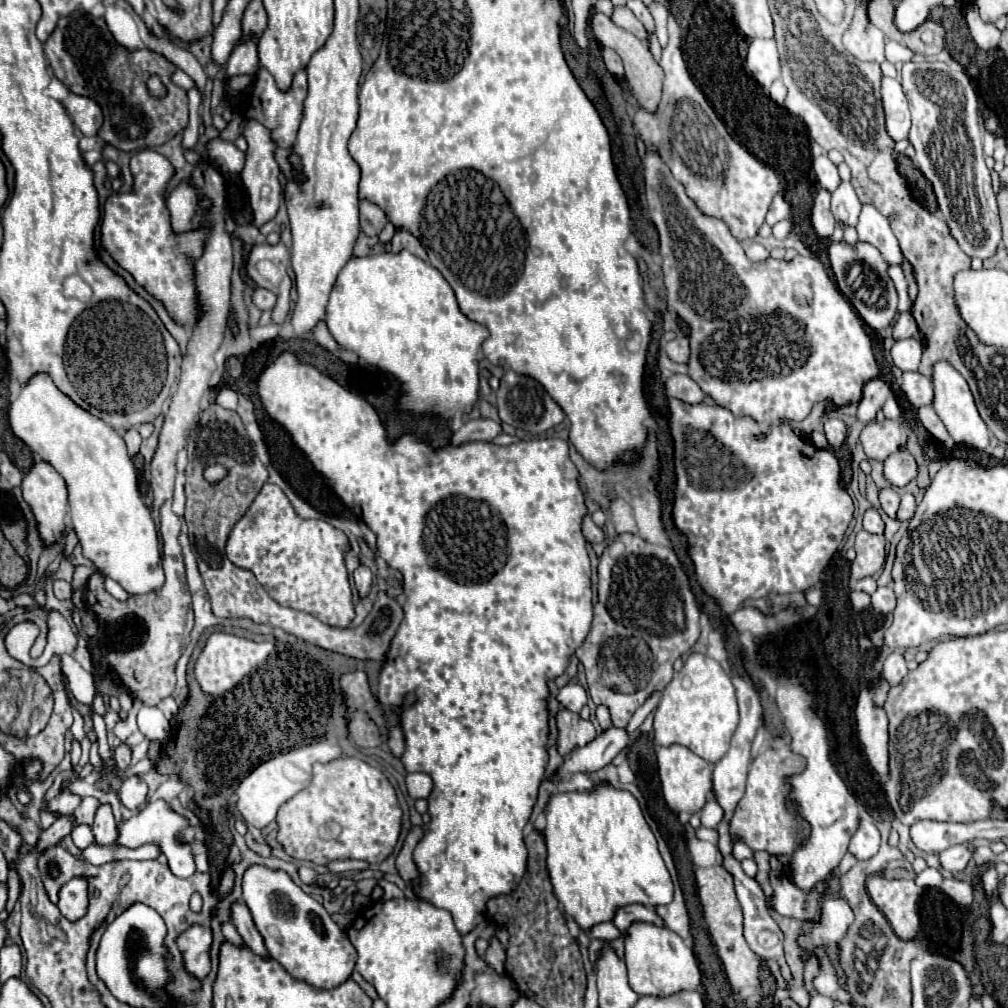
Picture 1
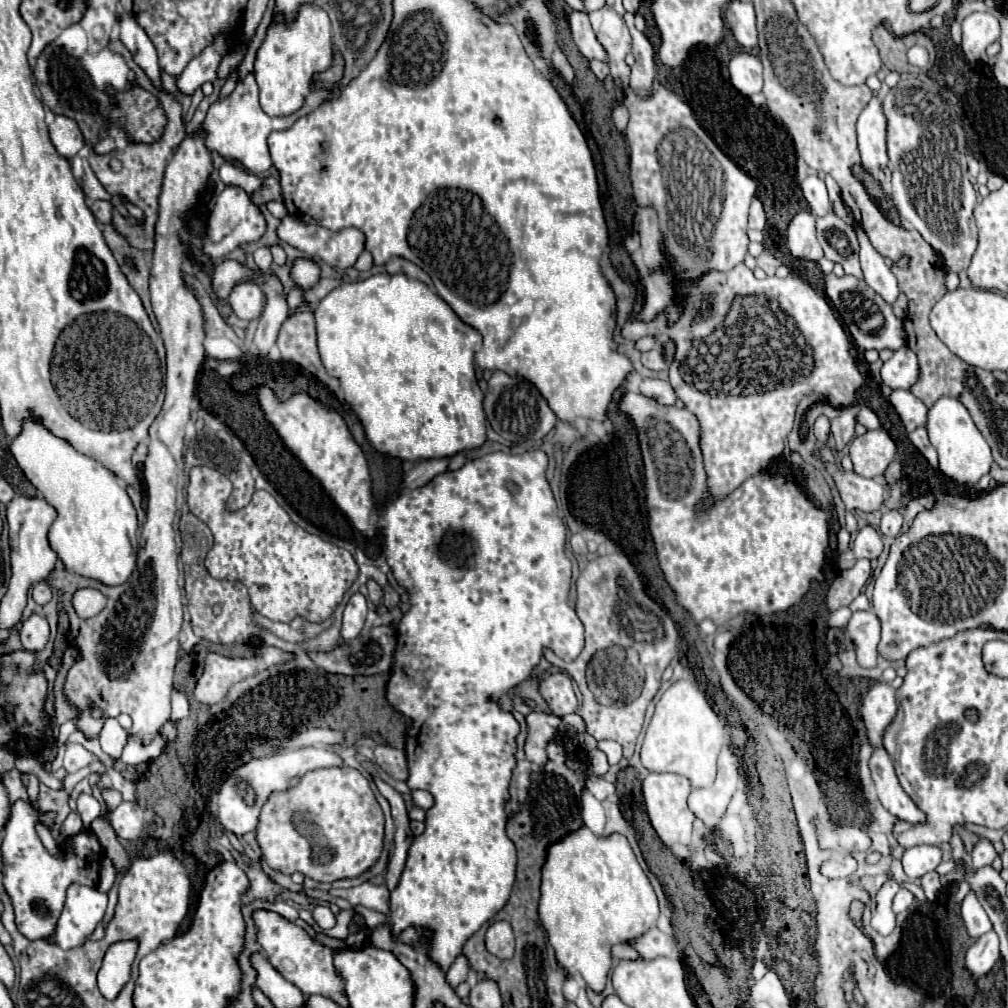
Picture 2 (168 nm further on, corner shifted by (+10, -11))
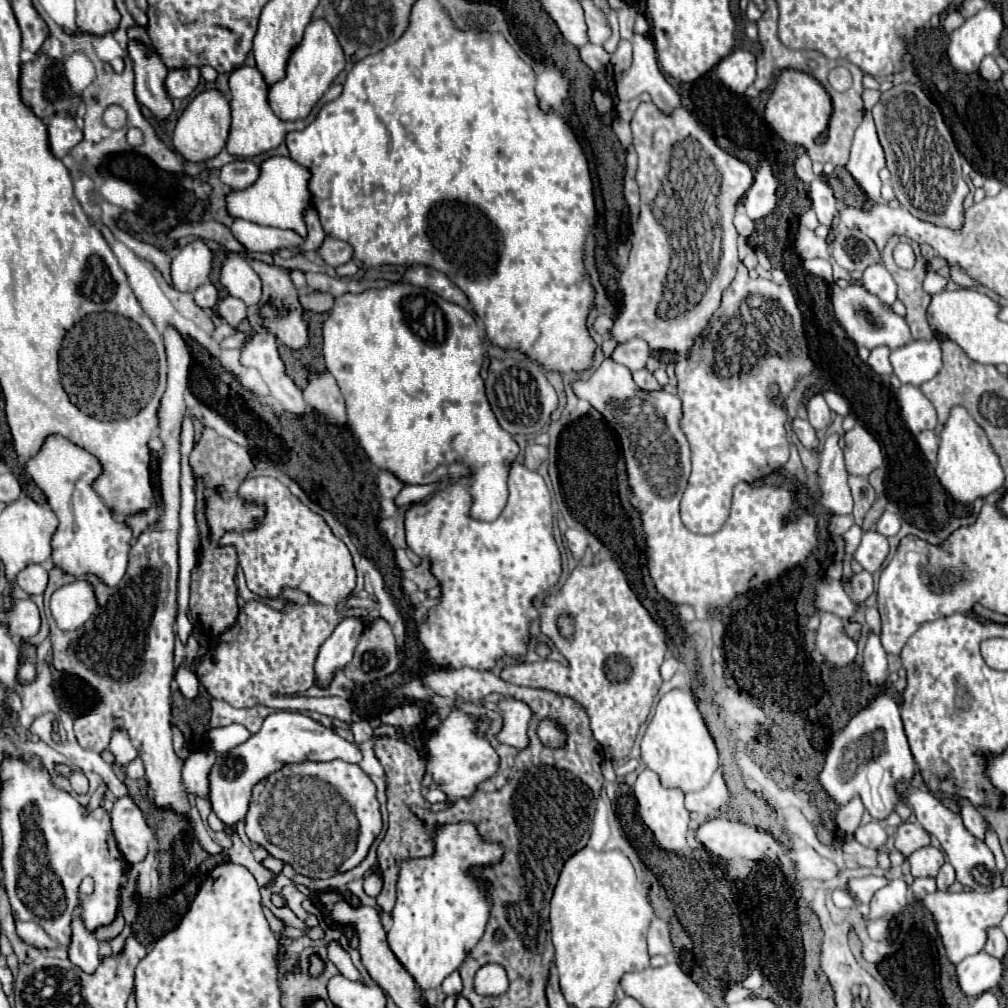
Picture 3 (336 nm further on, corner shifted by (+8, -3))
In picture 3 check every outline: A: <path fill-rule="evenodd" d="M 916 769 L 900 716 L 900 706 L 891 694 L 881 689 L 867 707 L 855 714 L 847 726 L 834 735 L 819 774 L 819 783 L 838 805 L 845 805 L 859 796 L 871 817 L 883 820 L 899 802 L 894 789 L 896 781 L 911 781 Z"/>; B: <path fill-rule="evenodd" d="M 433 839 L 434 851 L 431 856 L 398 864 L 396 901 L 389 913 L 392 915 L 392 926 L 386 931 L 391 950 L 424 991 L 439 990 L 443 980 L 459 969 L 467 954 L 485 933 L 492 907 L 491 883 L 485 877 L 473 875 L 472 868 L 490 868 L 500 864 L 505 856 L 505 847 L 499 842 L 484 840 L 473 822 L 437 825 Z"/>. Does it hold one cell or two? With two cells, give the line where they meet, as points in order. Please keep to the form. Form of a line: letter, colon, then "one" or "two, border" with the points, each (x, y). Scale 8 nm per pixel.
A: one
B: one

